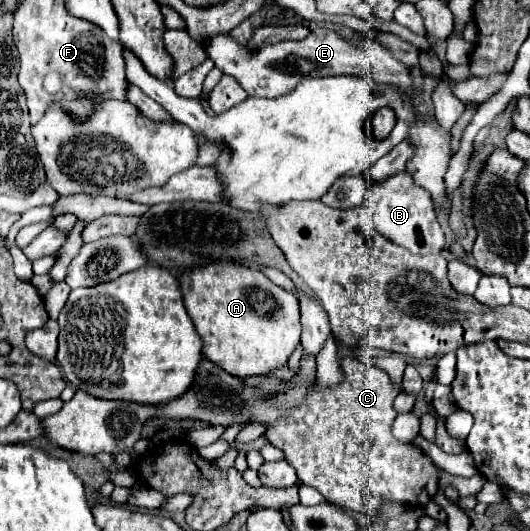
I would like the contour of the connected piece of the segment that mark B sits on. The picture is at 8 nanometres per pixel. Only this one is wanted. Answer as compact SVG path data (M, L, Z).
M400 172L390 176L380 184L372 184L368 188L368 208L374 208L374 224L384 238L390 238L398 246L414 254L434 254L446 248L446 236L442 226L438 224L430 194L414 184L408 172Z

